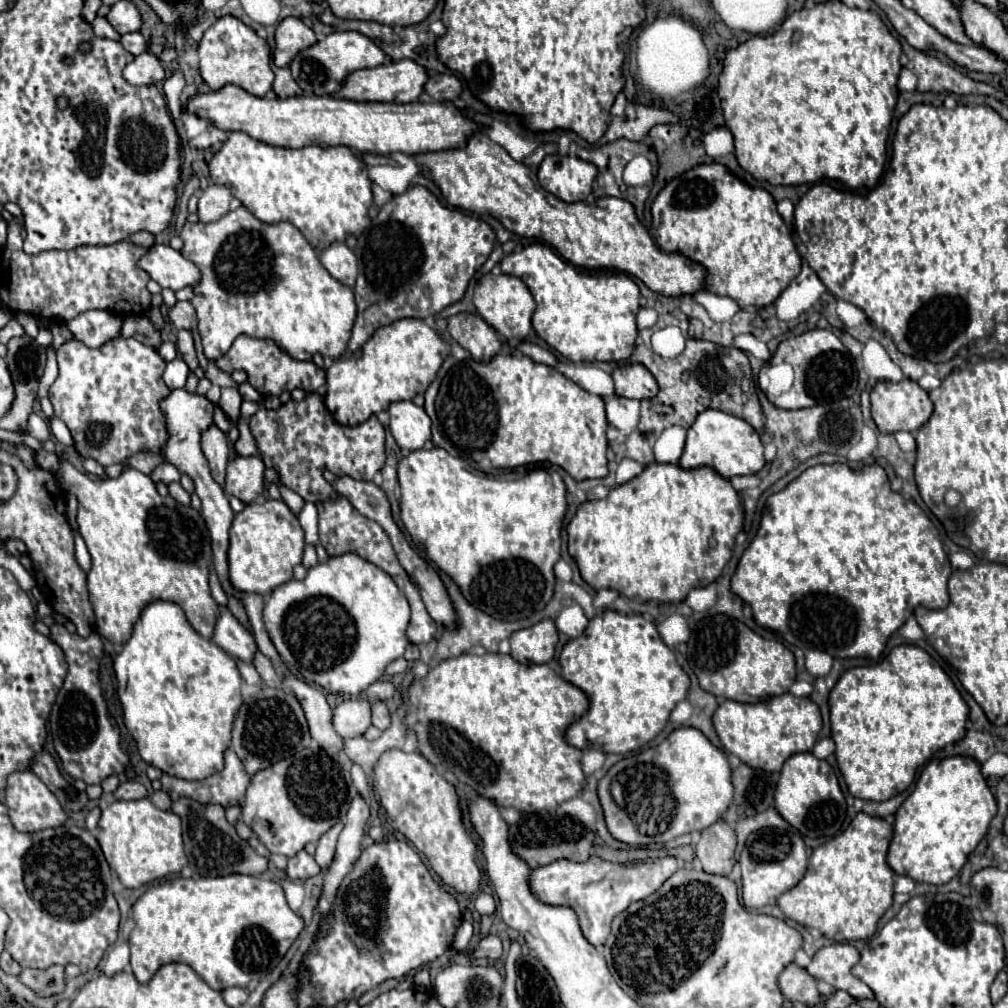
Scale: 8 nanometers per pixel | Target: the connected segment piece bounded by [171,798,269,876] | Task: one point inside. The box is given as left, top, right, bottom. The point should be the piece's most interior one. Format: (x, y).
(212, 845)

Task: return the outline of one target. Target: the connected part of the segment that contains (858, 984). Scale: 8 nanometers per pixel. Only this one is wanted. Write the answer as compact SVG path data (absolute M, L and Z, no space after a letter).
M829 944L829 946L823 946L815 954L807 972L811 976L817 976L823 982L831 984L837 990L849 992L857 1000L871 1000L871 998L875 998L873 990L851 974L851 968L857 962L859 962L859 952L855 946L851 946L851 944Z

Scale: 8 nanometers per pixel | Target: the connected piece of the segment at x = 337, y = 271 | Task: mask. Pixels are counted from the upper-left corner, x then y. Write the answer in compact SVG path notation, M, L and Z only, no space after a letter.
M333 242L331 246L327 246L321 256L321 264L339 282L343 282L347 286L355 286L357 258L355 258L353 250L349 250L343 242Z

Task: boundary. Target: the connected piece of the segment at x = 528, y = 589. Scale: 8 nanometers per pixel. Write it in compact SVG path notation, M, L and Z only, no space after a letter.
M431 448L431 450L411 452L407 458L403 458L399 462L397 472L399 472L399 486L401 486L401 520L407 528L407 532L411 534L411 538L417 544L421 544L425 548L427 556L459 584L463 596L473 606L477 606L479 610L483 610L483 612L487 612L487 614L491 614L493 618L499 618L499 620L521 620L521 618L527 618L527 616L531 616L531 614L535 614L535 612L539 612L547 606L547 602L553 596L553 588L555 588L553 566L561 558L561 528L563 528L563 518L565 518L565 512L567 512L567 502L565 502L567 492L565 492L563 478L559 476L557 470L538 468L528 464L492 477L472 468L462 457L451 456L443 448Z

